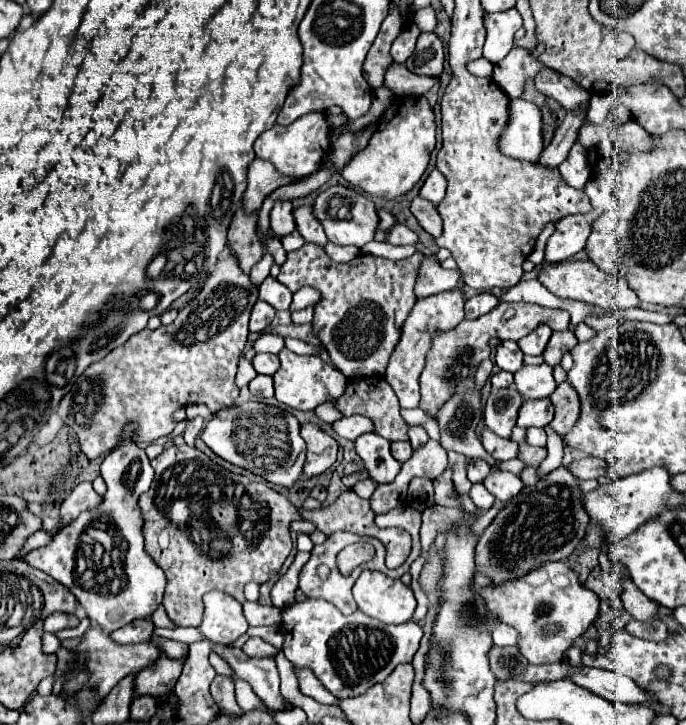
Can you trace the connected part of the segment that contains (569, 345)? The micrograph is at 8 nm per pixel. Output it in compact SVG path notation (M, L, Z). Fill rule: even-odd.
M570 330L554 332L552 338L550 338L550 342L548 342L548 346L546 346L546 350L544 350L544 354L542 354L544 356L544 362L548 366L560 364L562 354L568 352L568 350L572 350L576 344L578 344L578 340L576 340L576 336Z

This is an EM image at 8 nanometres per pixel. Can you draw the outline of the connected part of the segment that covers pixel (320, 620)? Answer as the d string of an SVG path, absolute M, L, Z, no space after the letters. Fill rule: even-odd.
M304 600L294 602L282 608L282 624L280 632L284 632L284 656L298 668L312 668L316 678L338 698L352 698L364 694L372 684L382 682L388 674L402 662L412 662L422 638L422 626L414 620L404 624L382 624L362 612L354 612L344 616L340 610L330 606L326 600Z

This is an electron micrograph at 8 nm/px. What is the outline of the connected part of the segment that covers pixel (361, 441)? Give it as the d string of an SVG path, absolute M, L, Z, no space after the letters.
M368 432L356 438L356 452L362 458L368 474L380 482L392 482L400 472L400 462L390 454L390 442L378 436L376 432Z

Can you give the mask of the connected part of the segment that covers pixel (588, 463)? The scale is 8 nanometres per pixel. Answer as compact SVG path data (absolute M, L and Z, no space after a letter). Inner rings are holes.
M588 456L588 458L584 458L584 460L576 460L576 462L568 464L568 468L570 468L570 472L576 474L580 480L600 478L600 476L606 476L606 472L608 472L606 460L594 458L594 456Z

